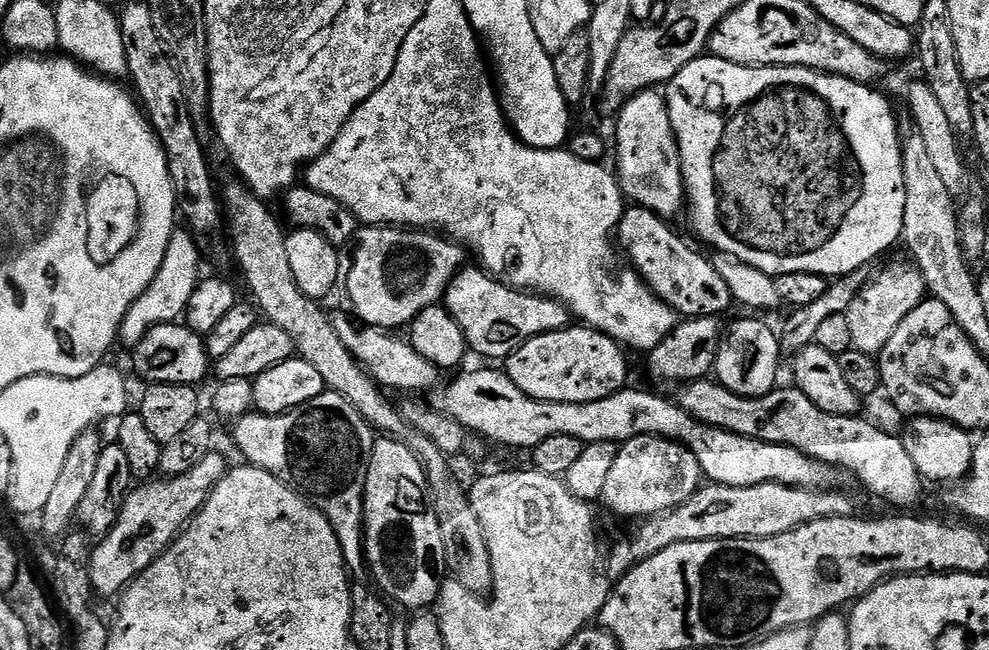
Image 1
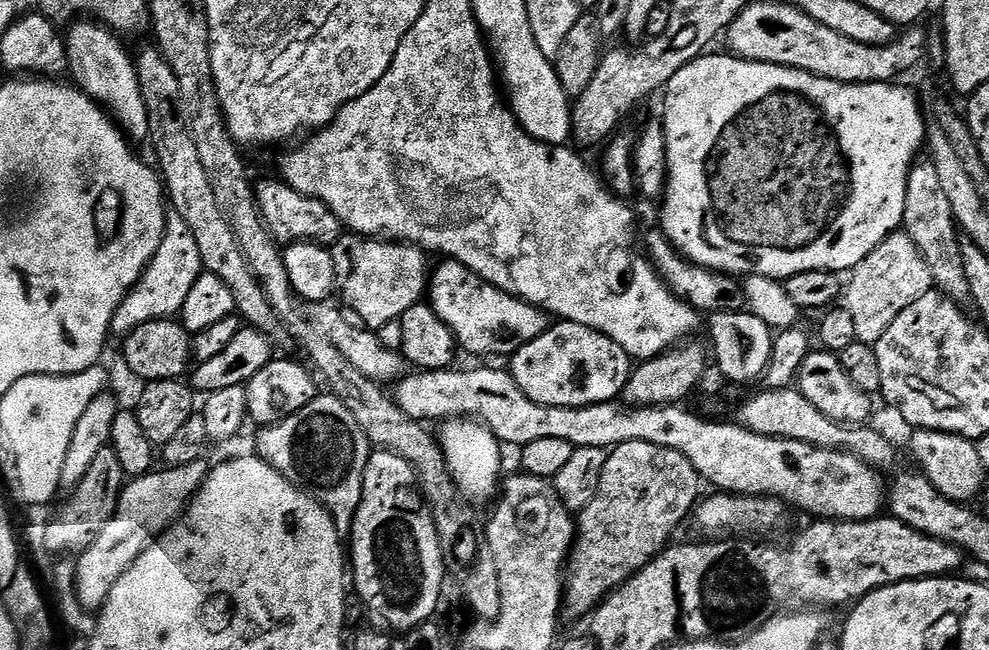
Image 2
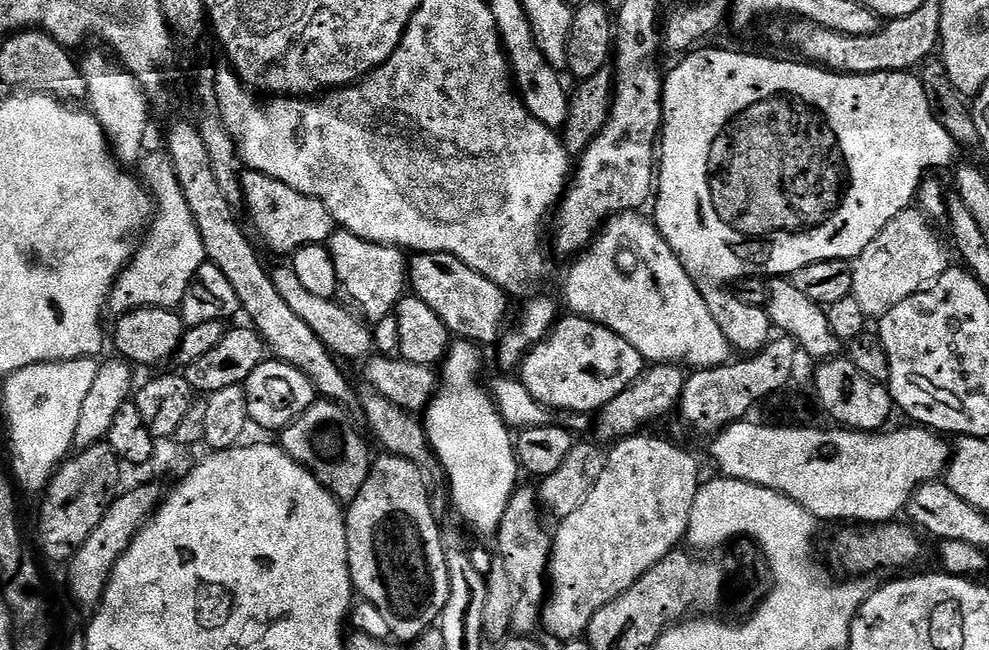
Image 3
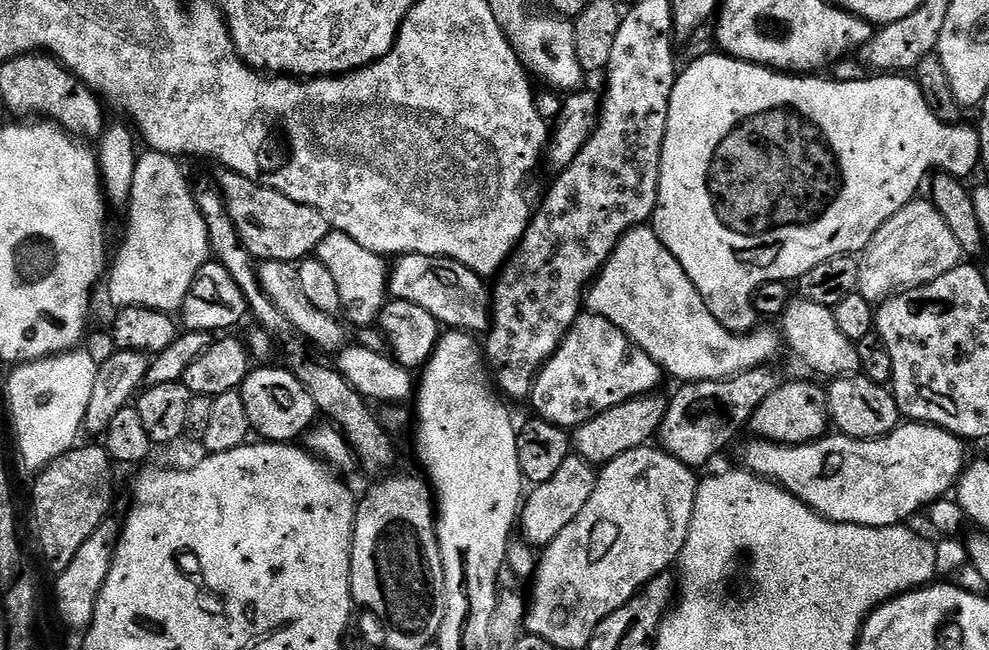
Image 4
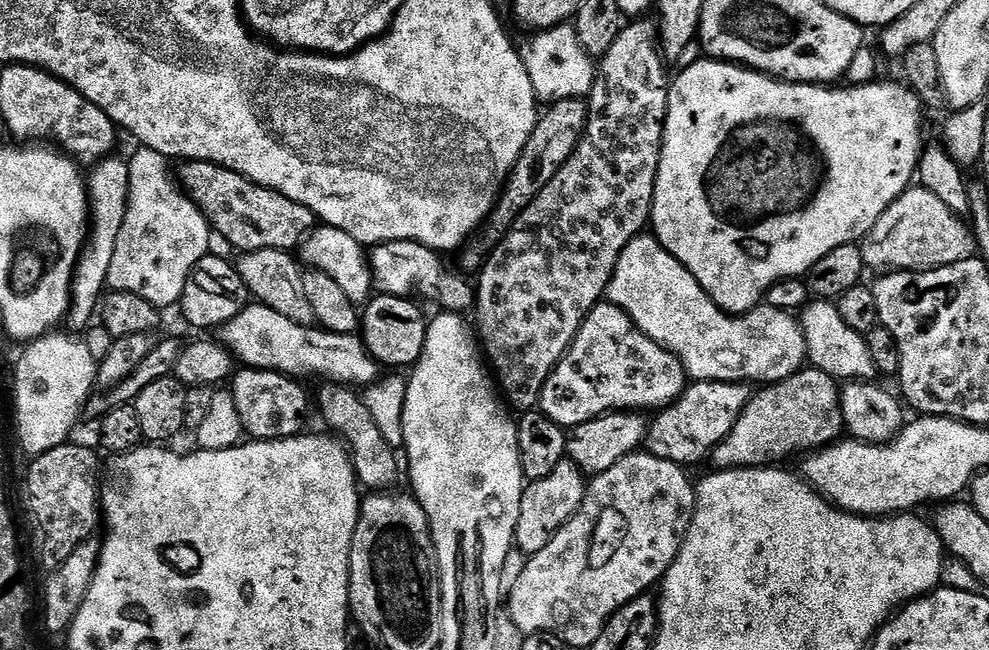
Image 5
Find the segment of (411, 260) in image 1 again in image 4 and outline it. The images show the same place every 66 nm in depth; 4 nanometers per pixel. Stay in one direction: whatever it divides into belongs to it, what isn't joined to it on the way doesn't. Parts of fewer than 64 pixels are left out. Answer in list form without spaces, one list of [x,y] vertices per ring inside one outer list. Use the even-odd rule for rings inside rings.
[[[330,230],[318,242],[314,256],[322,262],[322,266],[326,266],[326,270],[330,270],[334,283],[338,285],[338,298],[343,315],[348,315],[347,323],[357,324],[360,328],[366,327],[367,324],[375,325],[380,319],[380,311],[389,299],[389,269],[386,267],[385,257],[358,246],[354,238],[335,230]]]

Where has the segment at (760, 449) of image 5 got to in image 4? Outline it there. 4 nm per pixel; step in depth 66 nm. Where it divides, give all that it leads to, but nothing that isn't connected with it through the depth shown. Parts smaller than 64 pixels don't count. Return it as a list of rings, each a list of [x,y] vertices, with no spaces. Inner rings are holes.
[[[808,380],[781,383],[772,394],[760,401],[750,421],[751,435],[772,444],[810,444],[820,440],[830,428],[828,394],[823,387]]]

